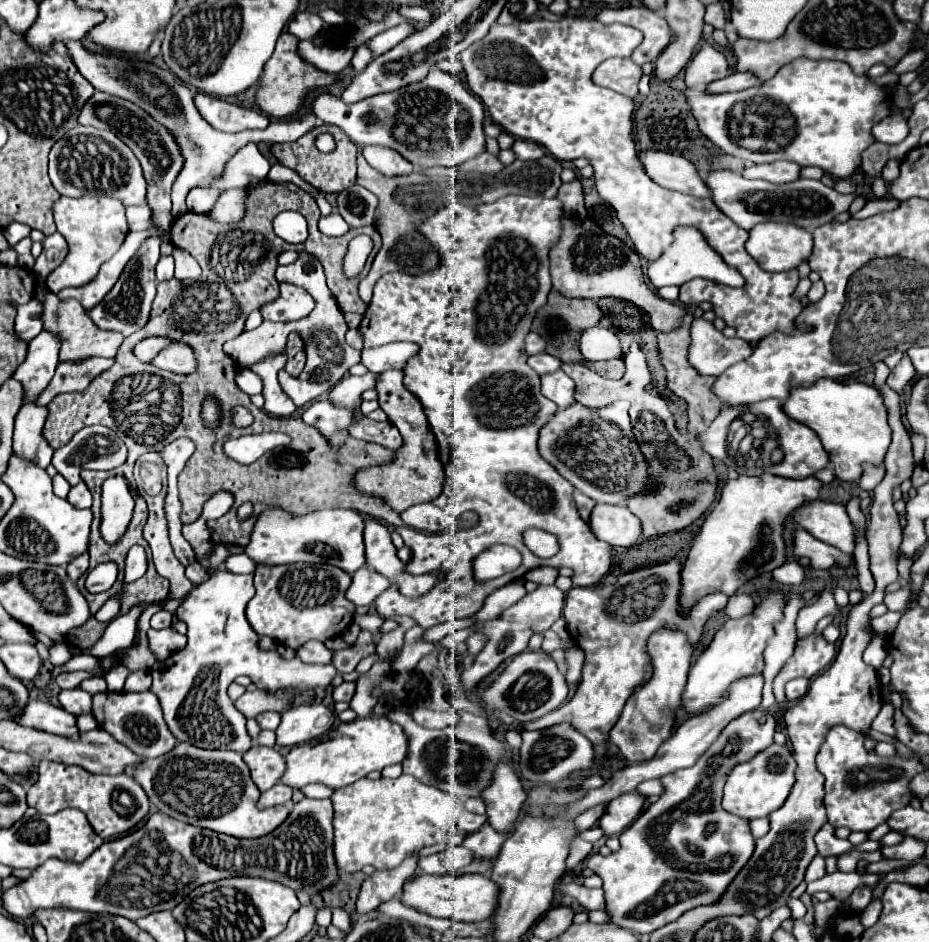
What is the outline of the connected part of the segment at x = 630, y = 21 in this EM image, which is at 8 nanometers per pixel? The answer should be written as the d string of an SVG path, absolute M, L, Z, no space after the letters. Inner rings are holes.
M632 6L630 8L604 8L596 18L604 24L620 22L620 24L638 28L644 34L642 44L632 54L632 60L638 62L640 66L646 62L654 62L658 54L672 40L672 30L668 22L656 12L652 12L650 8L632 8Z

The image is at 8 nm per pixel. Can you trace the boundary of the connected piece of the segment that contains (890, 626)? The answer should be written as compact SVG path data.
M887 611L884 615L872 620L872 628L880 636L889 636L894 632L901 616L899 612Z

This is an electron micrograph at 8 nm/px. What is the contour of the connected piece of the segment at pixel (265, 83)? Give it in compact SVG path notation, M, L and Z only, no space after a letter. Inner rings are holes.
M282 32L278 42L276 42L276 50L272 54L272 58L266 62L264 72L258 80L258 88L256 88L256 106L268 114L270 118L276 120L284 120L294 116L296 112L300 112L300 108L304 106L304 98L308 94L320 92L320 90L328 90L334 82L338 82L336 74L330 72L322 72L316 66L312 66L310 62L306 62L300 54L298 54L298 38L292 36L290 32Z

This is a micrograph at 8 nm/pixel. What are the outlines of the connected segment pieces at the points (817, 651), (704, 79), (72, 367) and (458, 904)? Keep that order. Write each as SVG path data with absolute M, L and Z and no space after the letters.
M810 634L796 642L796 650L792 658L780 668L778 676L774 678L774 696L776 702L784 702L784 686L792 678L812 678L820 674L836 656L836 646L826 642L822 634Z
M702 44L694 58L686 64L686 86L706 88L710 82L728 76L726 56L710 44Z
M90 358L78 364L62 362L56 368L56 374L46 386L46 390L36 398L36 402L40 406L46 406L60 392L82 392L100 372L108 370L112 364L114 360L106 360L106 358Z
M418 874L414 880L408 880L402 888L400 902L412 906L428 916L450 918L456 922L482 922L492 920L498 906L500 888L488 876L482 874L462 874L462 876L430 876Z

